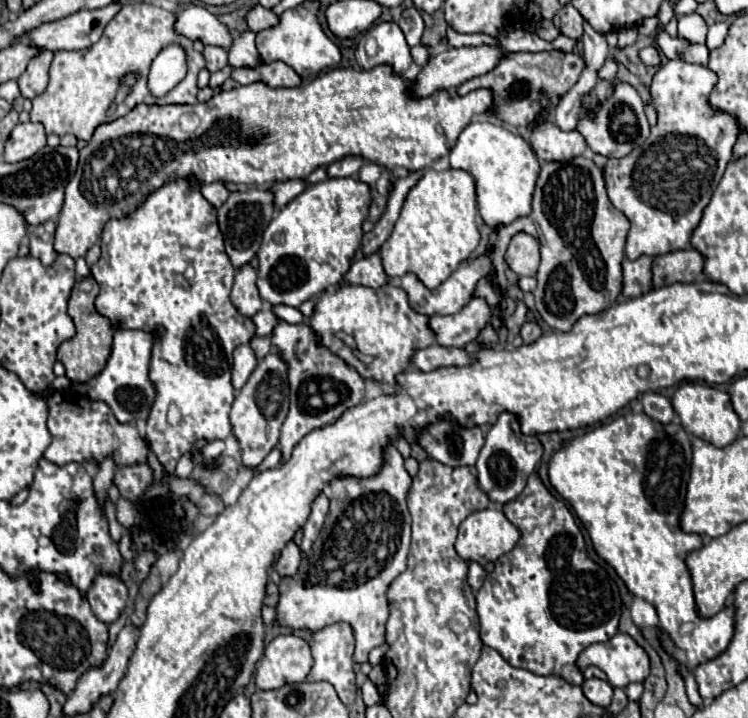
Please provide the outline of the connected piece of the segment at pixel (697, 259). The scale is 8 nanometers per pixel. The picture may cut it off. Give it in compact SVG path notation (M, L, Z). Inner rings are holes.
M681 249L657 255L653 261L653 287L671 283L693 283L703 279L705 257L697 249Z

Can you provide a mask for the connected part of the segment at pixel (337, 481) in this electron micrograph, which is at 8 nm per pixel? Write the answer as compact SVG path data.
M389 443L383 451L383 465L371 477L335 477L329 483L331 509L321 529L321 537L315 541L315 551L311 553L311 563L301 563L297 575L281 577L279 583L279 601L277 601L277 617L275 621L289 629L305 629L319 631L331 623L345 621L351 625L355 635L355 661L365 663L367 655L373 647L385 643L385 623L389 617L389 601L387 589L397 575L401 575L407 567L407 551L411 543L411 515L407 509L407 489L411 485L411 477L403 467L403 457Z

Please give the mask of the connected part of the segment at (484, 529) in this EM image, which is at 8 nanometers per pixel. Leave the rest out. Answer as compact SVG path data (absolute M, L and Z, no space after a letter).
M489 507L471 513L461 525L455 549L465 561L485 565L509 553L519 541L517 527L503 515L503 511Z

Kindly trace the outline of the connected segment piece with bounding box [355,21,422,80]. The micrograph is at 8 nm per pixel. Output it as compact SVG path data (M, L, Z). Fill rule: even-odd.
M383 21L379 25L373 25L365 33L365 37L375 37L375 41L379 45L379 51L377 51L375 57L369 57L363 51L363 43L359 43L355 57L357 57L357 63L359 63L361 69L373 69L377 65L389 63L389 65L393 65L395 73L402 73L400 75L409 80L413 80L421 72L422 67L419 67L411 59L409 45L407 45L407 41L403 37L403 31L399 29L397 23Z

